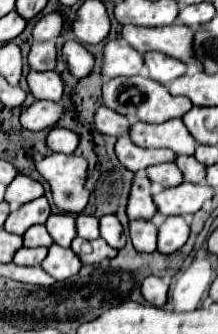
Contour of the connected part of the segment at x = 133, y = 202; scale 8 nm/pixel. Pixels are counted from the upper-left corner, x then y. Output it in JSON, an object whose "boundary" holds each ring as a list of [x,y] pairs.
{"boundary":[[[146,172],[136,174],[130,200],[128,200],[128,218],[130,220],[150,220],[156,214],[156,206],[150,194],[150,180]]]}

